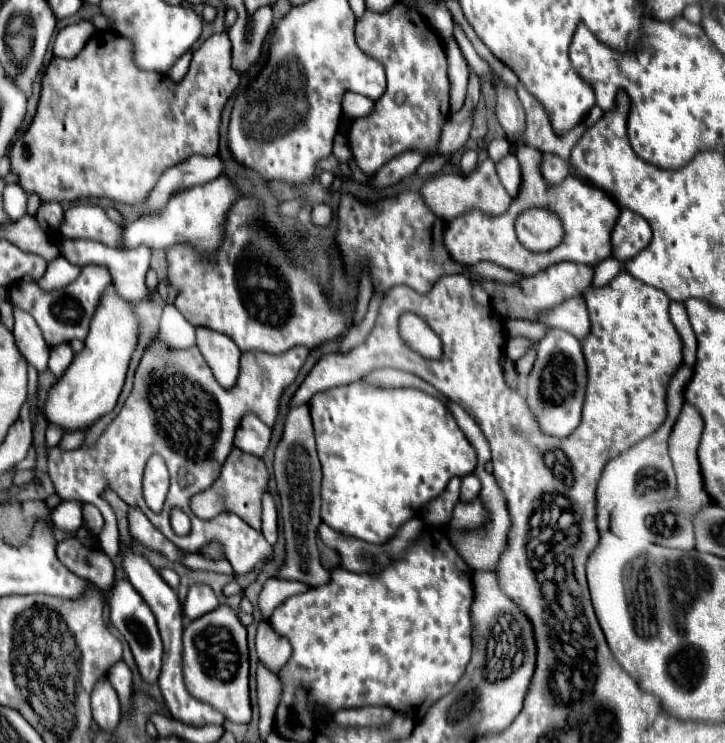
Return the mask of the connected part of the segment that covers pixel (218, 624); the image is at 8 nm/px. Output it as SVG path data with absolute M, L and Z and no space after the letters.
M219 606L185 626L183 678L193 698L217 708L227 720L237 724L247 724L251 720L247 630L233 608Z

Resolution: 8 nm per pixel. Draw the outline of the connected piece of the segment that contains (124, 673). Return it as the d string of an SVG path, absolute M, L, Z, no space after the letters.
M119 660L109 668L107 678L109 678L111 686L115 688L115 692L119 696L121 714L125 716L133 706L133 676L131 676L131 670L123 660Z

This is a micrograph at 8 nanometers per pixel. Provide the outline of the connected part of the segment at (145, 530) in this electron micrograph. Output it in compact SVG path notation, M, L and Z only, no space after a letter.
M129 508L129 530L137 542L165 554L171 562L179 562L181 550L175 544L171 544L159 530L155 530L139 508Z

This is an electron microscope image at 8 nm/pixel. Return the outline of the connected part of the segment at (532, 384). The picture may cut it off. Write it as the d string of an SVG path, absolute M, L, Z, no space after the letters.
M551 328L543 340L537 342L537 360L527 378L527 404L539 420L545 434L567 438L581 422L581 408L587 386L587 364L583 358L581 342L559 328Z

